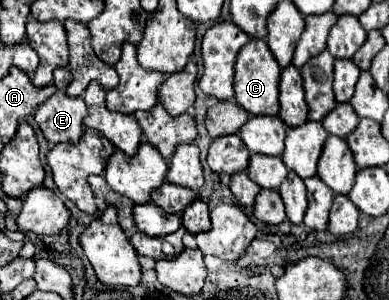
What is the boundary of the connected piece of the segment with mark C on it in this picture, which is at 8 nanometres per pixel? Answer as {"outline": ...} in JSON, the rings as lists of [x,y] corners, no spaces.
{"outline":[[[251,39],[235,61],[235,101],[249,115],[277,115],[279,113],[279,75],[281,67],[275,63],[265,39]]]}

